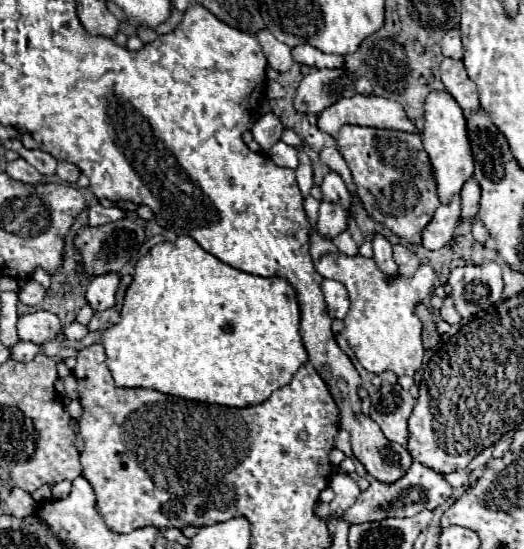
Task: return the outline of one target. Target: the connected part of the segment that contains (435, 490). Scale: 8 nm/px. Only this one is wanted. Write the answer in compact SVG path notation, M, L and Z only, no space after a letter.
M413 462L411 468L407 470L407 476L403 480L397 480L395 484L379 484L379 480L371 480L369 488L359 494L359 500L343 514L343 518L349 524L357 522L375 522L375 520L385 520L389 516L415 516L421 510L435 510L439 506L445 506L447 500L453 496L453 486L445 480L445 474L423 466L421 462Z

